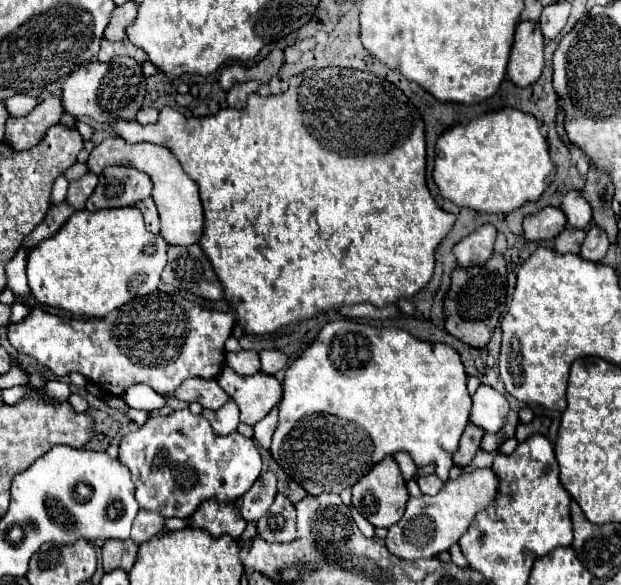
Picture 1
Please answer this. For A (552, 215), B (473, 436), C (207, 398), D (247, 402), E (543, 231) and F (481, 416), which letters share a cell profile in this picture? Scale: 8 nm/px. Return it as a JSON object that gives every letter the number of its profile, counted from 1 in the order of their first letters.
{"A":1,"B":2,"C":3,"D":4,"E":1,"F":5}

